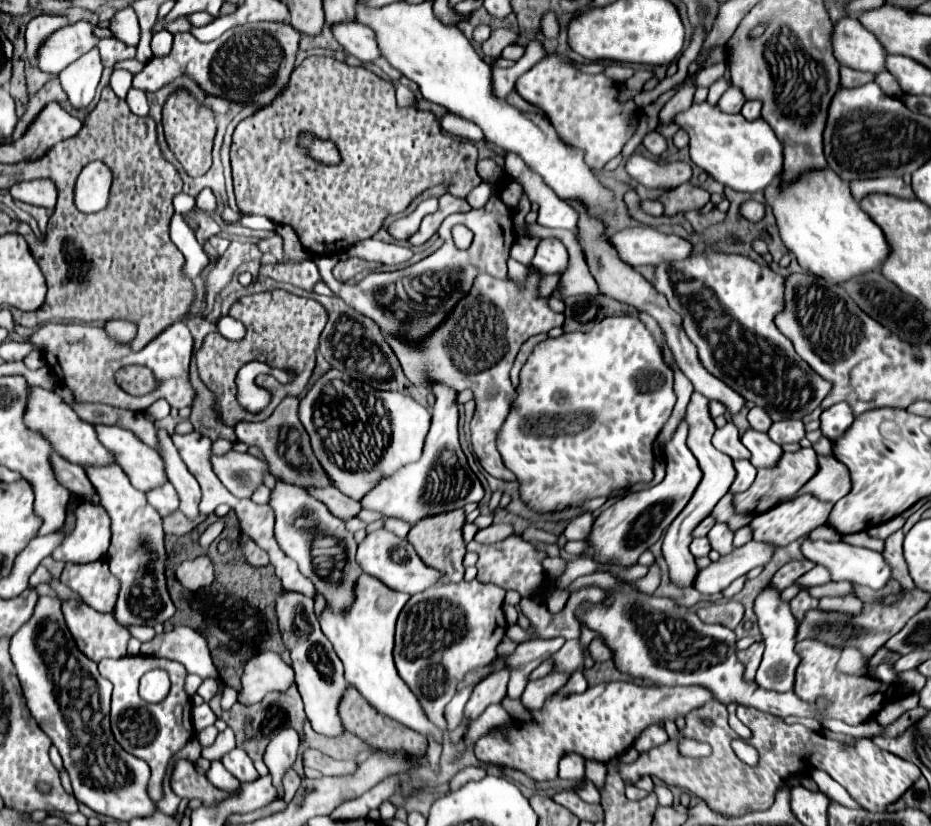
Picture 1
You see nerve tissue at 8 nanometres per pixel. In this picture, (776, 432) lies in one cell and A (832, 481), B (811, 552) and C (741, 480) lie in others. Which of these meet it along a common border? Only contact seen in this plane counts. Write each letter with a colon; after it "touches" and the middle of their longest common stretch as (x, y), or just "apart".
A: apart
B: apart
C: apart

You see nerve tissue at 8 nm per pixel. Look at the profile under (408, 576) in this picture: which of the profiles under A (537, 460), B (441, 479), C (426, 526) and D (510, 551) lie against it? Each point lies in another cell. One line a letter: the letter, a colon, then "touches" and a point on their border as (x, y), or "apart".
A: apart
B: touches (394, 533)
C: touches (422, 559)
D: apart

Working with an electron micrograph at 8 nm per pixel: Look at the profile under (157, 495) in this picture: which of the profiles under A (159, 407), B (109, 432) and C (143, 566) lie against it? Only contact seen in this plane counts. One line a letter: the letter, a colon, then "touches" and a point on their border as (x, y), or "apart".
A: apart
B: touches (157, 487)
C: touches (153, 506)

